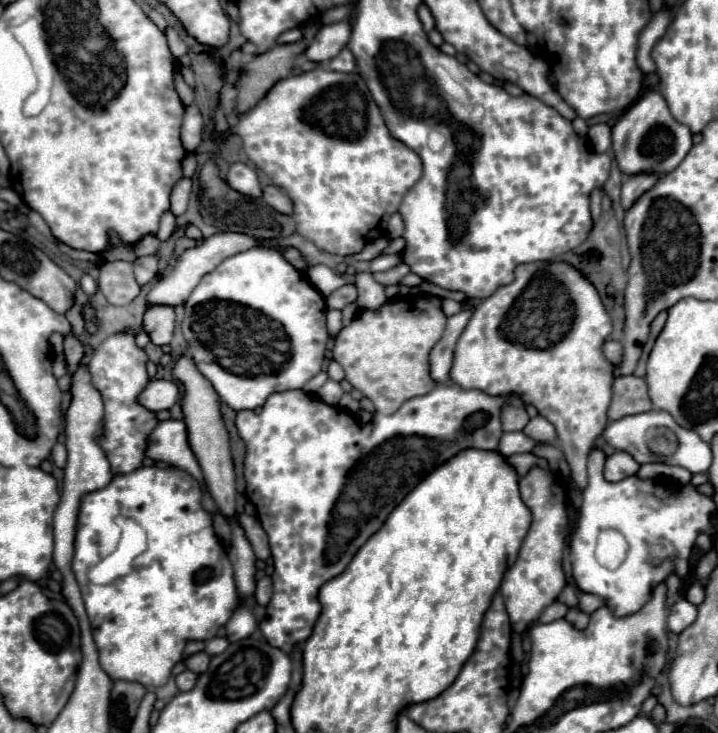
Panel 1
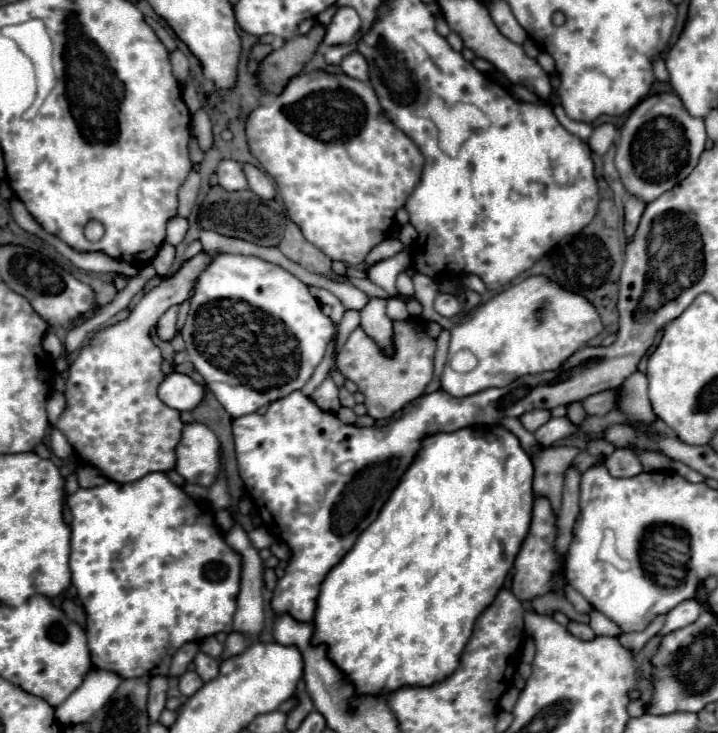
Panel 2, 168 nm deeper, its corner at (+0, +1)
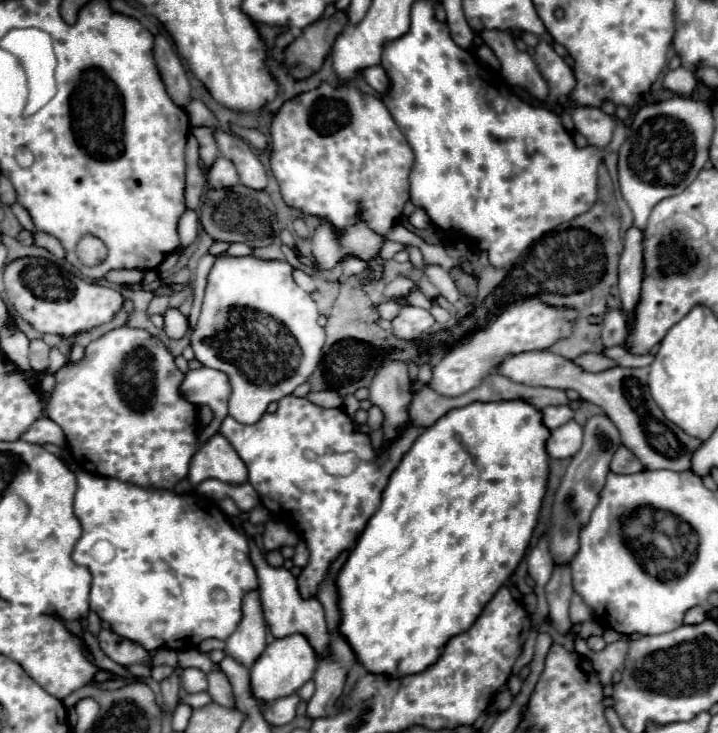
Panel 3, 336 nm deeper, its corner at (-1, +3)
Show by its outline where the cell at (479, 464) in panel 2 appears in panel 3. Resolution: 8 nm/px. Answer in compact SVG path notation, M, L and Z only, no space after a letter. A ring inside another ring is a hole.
M511 399L511 401L475 401L459 409L451 409L443 417L439 417L431 427L423 429L415 443L409 447L409 451L403 455L395 471L391 473L387 487L383 489L381 505L375 511L375 515L367 521L363 533L359 535L349 559L341 567L337 575L337 589L339 589L339 609L341 609L341 635L347 637L351 643L357 661L371 673L385 673L391 677L403 677L411 673L419 673L427 669L431 663L437 661L437 657L443 651L443 645L459 633L465 633L483 607L489 603L489 599L495 595L495 591L509 579L515 565L509 567L509 563L519 563L525 555L533 529L539 519L539 509L547 491L547 479L549 479L549 455L545 451L545 439L549 439L549 429L541 423L541 409L527 403L525 399Z

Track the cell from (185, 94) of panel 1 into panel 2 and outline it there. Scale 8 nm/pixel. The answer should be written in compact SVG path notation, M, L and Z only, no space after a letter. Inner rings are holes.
M146 17L146 21L148 21L148 25L156 31L156 35L160 37L160 41L164 43L164 47L172 53L174 49L176 49L176 41L174 41L174 35L172 35L172 31L162 23L162 21L158 21L158 19L152 19L152 17Z

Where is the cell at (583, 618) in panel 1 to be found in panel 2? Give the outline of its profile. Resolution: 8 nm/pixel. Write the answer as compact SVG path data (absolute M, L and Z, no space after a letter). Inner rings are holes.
M570 621L570 623L568 623L568 631L570 631L574 637L578 637L578 639L584 639L584 641L588 641L588 639L594 639L594 631L590 629L590 625L582 625L582 623Z

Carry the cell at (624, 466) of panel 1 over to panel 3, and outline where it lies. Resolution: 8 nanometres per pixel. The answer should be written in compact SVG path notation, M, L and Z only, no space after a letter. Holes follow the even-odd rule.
M621 445L611 461L611 471L613 473L637 473L641 469L643 469L643 465L639 463L639 459L627 447Z

